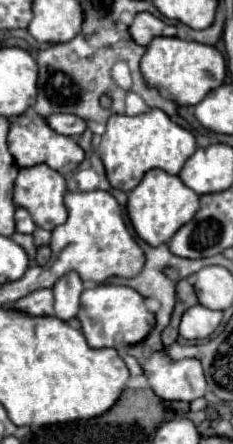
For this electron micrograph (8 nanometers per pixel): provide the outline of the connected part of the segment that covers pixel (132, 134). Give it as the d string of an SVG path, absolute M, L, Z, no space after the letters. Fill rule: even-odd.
M155 108L139 116L113 114L107 122L99 154L105 164L111 186L123 192L131 192L141 182L145 172L153 168L161 168L167 174L179 174L183 164L195 152L195 148L197 148L195 136L187 128L175 124L163 110Z

